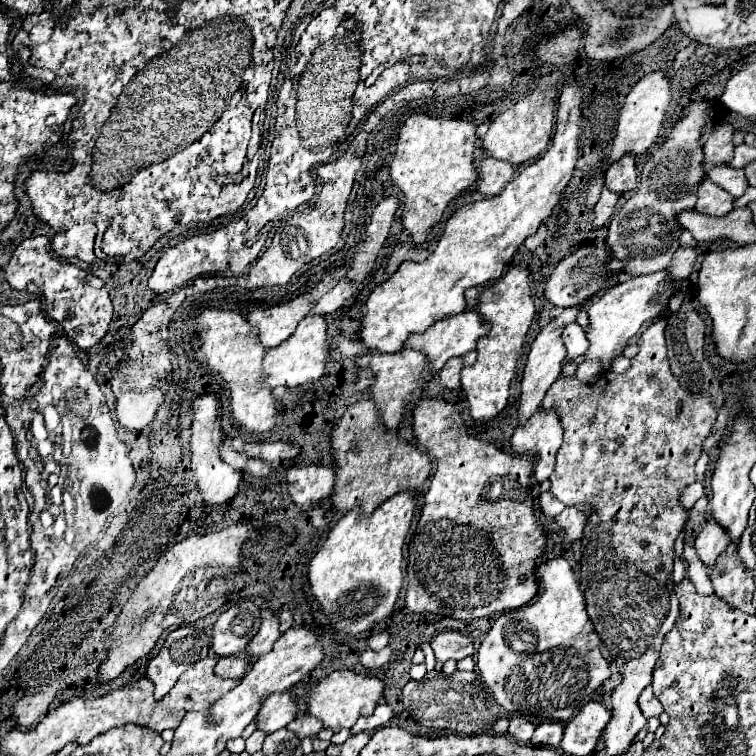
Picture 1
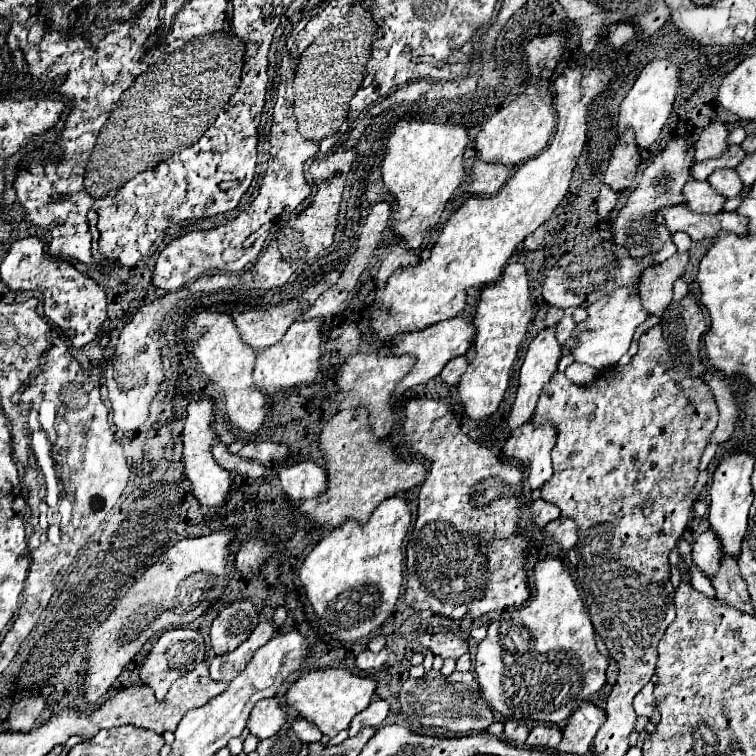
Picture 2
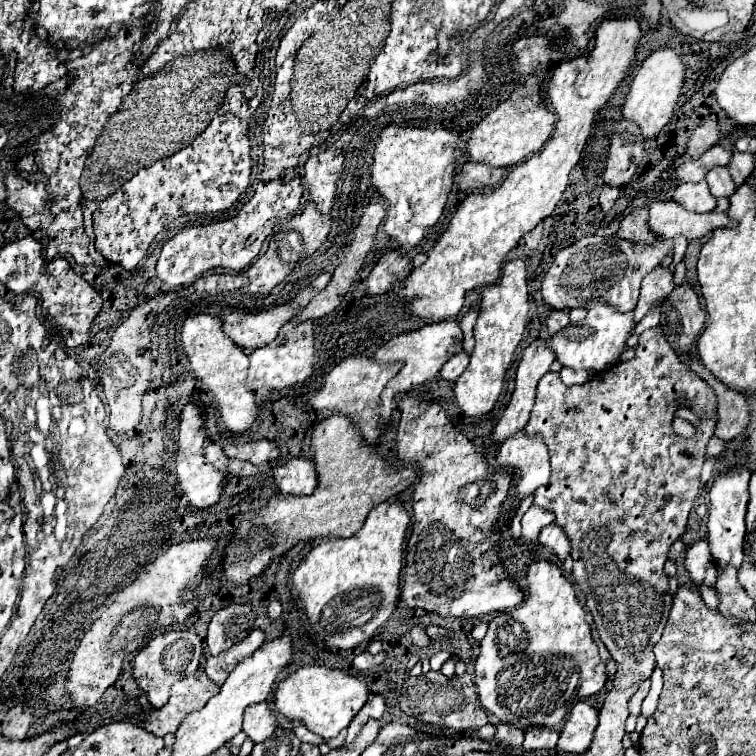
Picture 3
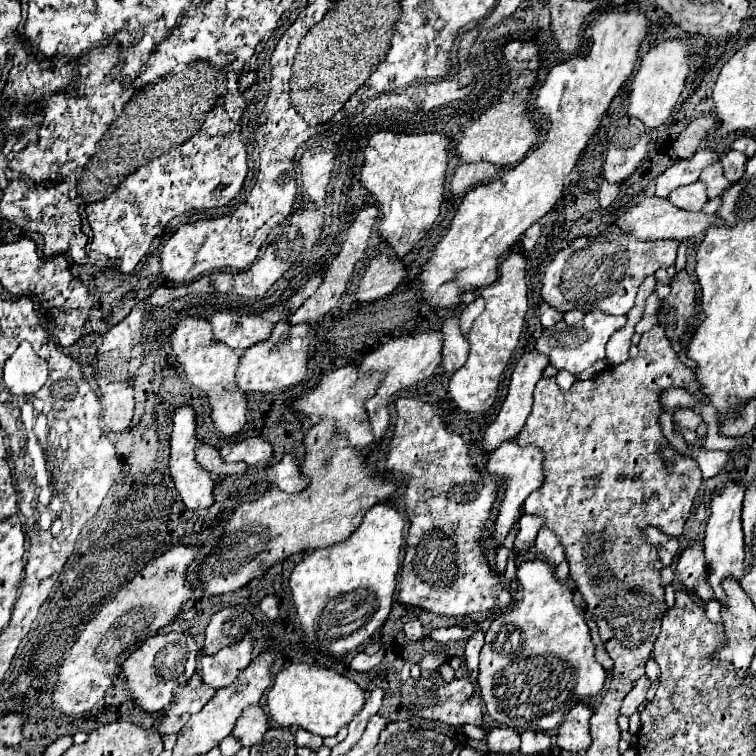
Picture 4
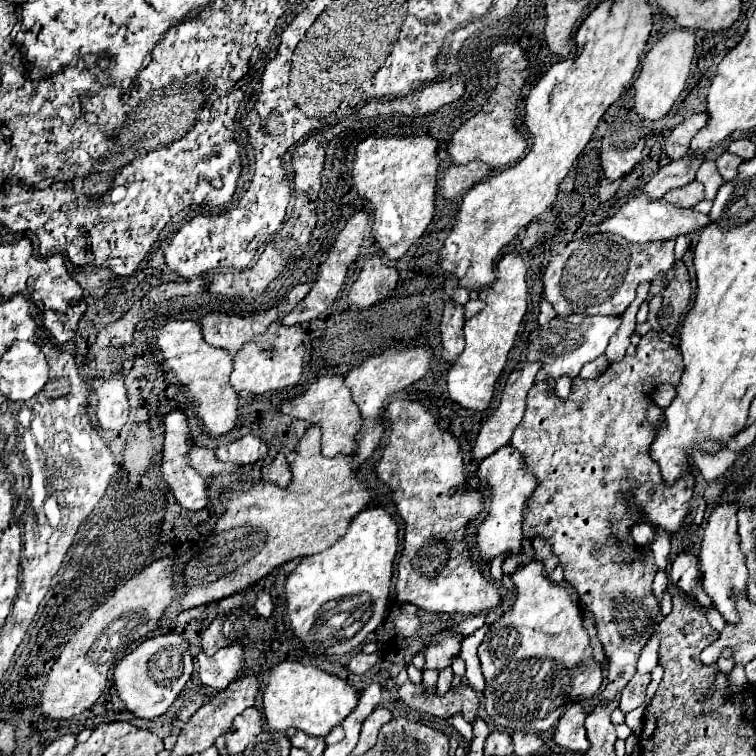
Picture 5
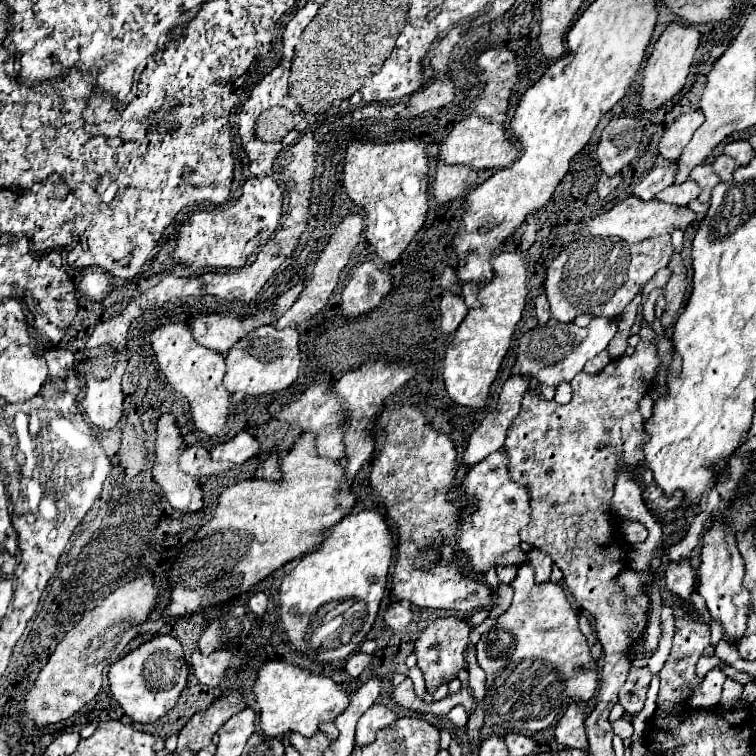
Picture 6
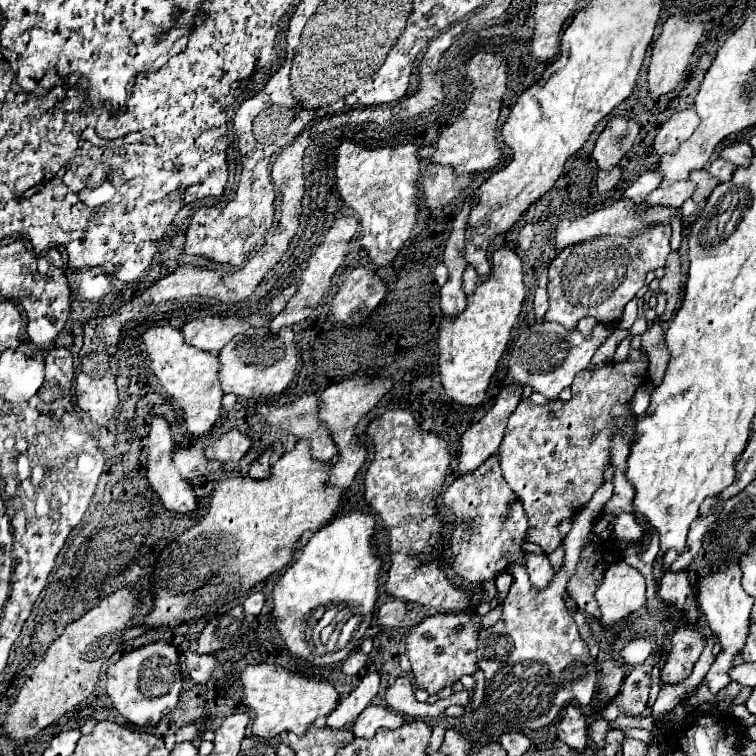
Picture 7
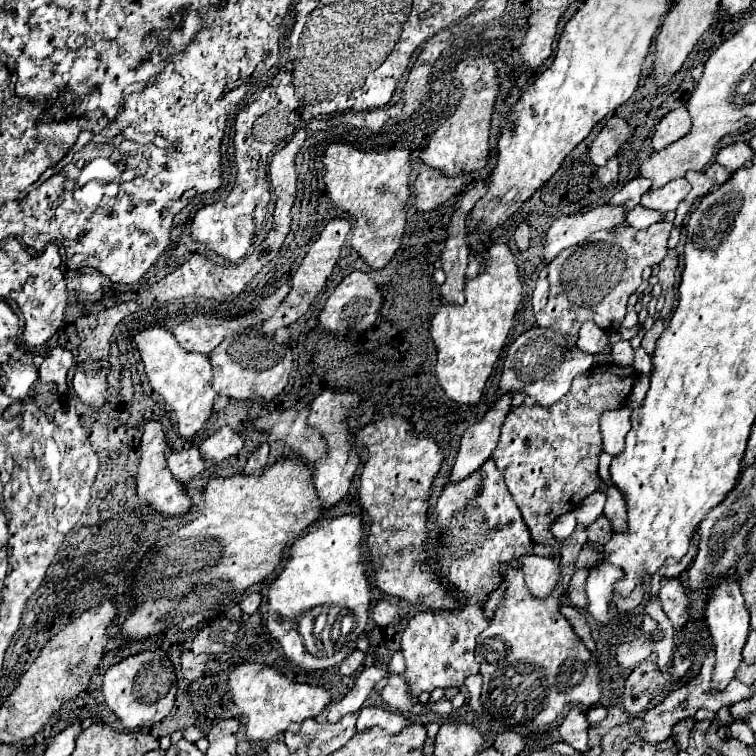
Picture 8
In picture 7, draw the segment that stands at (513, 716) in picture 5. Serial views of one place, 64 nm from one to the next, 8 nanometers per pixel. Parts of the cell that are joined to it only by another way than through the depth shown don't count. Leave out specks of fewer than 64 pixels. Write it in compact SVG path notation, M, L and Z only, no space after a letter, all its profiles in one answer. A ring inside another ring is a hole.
M608 464L608 468L604 470L604 484L594 492L592 500L588 504L584 504L584 508L580 508L580 512L576 512L574 528L564 538L564 564L562 564L560 572L556 572L554 580L550 582L550 586L546 590L536 592L530 586L528 572L524 566L520 566L520 564L508 566L514 582L512 582L510 594L506 596L506 600L502 604L502 616L492 628L482 630L478 636L476 654L478 654L478 666L486 676L486 694L484 694L482 706L478 708L478 720L474 724L472 736L478 740L480 746L488 744L492 740L498 740L498 736L502 736L504 732L522 732L528 728L536 730L536 728L548 726L560 714L560 710L564 710L568 706L568 702L578 700L578 704L588 706L596 694L598 666L596 666L596 660L590 656L586 642L580 638L578 628L564 604L564 592L566 592L566 582L570 580L570 576L576 570L580 552L588 544L592 522L602 514L606 502L612 498L612 490L614 490L612 478L614 478L614 466Z

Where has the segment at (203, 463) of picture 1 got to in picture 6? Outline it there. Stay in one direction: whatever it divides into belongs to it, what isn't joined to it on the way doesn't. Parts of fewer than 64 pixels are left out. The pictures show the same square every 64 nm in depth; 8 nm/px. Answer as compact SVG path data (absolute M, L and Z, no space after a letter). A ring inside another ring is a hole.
M164 414L158 418L156 422L156 440L154 440L154 466L152 466L152 478L154 482L164 490L166 500L170 502L172 508L180 510L180 512L196 512L202 508L202 490L196 478L184 474L178 468L178 456L184 450L184 442L180 438L180 430L174 422L172 414Z

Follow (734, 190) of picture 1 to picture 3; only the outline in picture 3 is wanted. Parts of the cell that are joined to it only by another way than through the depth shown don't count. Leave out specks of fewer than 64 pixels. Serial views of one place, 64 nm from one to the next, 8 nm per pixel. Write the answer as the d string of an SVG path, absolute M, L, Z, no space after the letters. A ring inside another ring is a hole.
M716 166L716 168L708 170L706 182L710 186L712 196L716 196L716 198L728 198L736 190L726 166Z

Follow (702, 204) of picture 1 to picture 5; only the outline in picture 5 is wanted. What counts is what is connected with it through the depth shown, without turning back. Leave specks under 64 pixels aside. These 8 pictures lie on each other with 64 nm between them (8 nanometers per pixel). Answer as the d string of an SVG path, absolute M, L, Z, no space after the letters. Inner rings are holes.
M694 180L690 184L686 184L686 186L668 190L662 200L670 202L674 206L680 206L680 208L692 208L696 202L702 200L702 196L704 196L704 186Z

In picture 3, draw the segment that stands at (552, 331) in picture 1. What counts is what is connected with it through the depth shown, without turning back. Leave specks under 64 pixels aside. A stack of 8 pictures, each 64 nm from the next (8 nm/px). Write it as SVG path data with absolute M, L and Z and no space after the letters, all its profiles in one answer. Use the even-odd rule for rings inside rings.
M538 338L524 350L524 356L516 370L516 386L512 398L500 422L494 426L490 434L494 444L502 444L506 438L524 430L530 418L530 410L534 406L534 396L536 396L536 384L548 372L550 364L556 358L554 352L544 346L544 342L546 342L544 338Z

